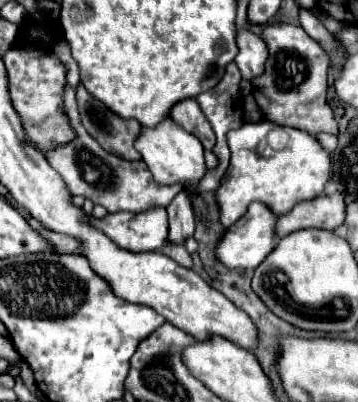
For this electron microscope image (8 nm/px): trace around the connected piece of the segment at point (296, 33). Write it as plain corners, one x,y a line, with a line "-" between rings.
269,24
263,32
263,40
269,48
269,60
265,64
263,76
255,78
253,96
259,98
259,106
265,112
265,118
293,126
299,130
331,132
337,134
337,124
333,112
327,104
327,74
329,74
329,56
301,26
291,24

